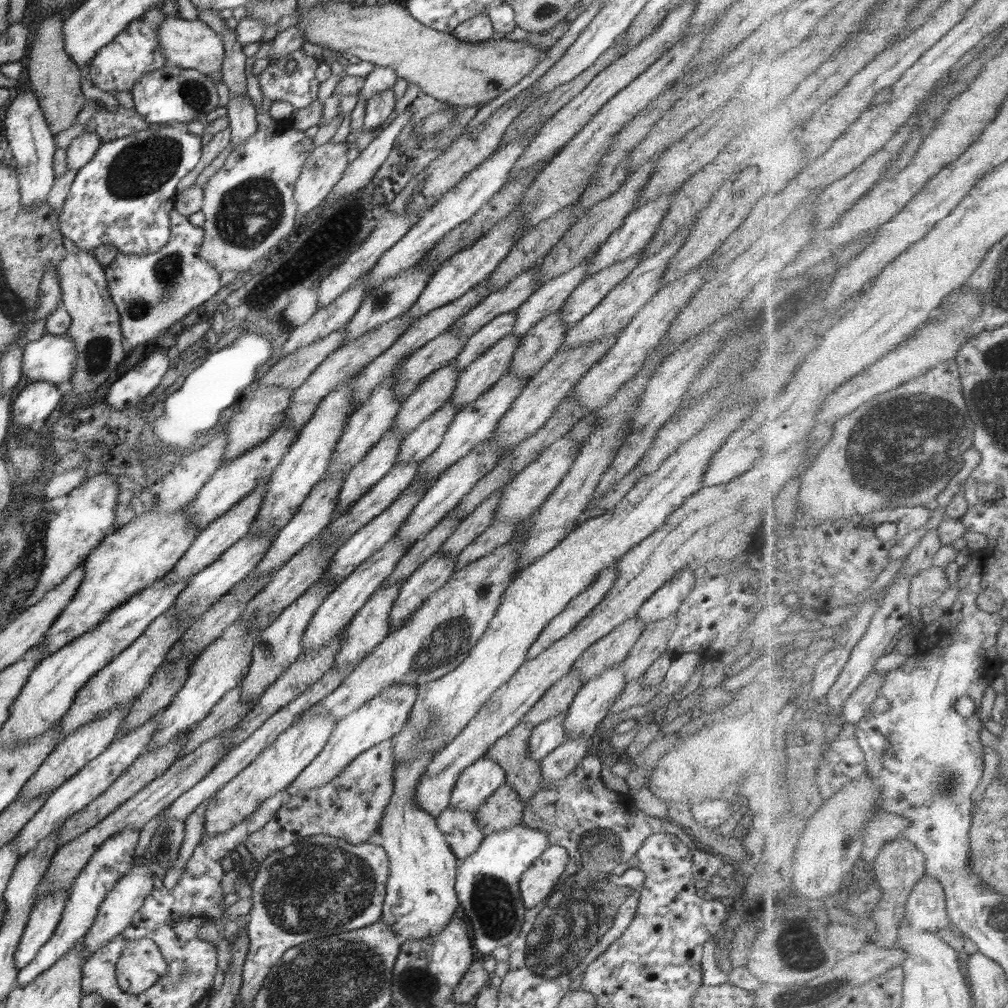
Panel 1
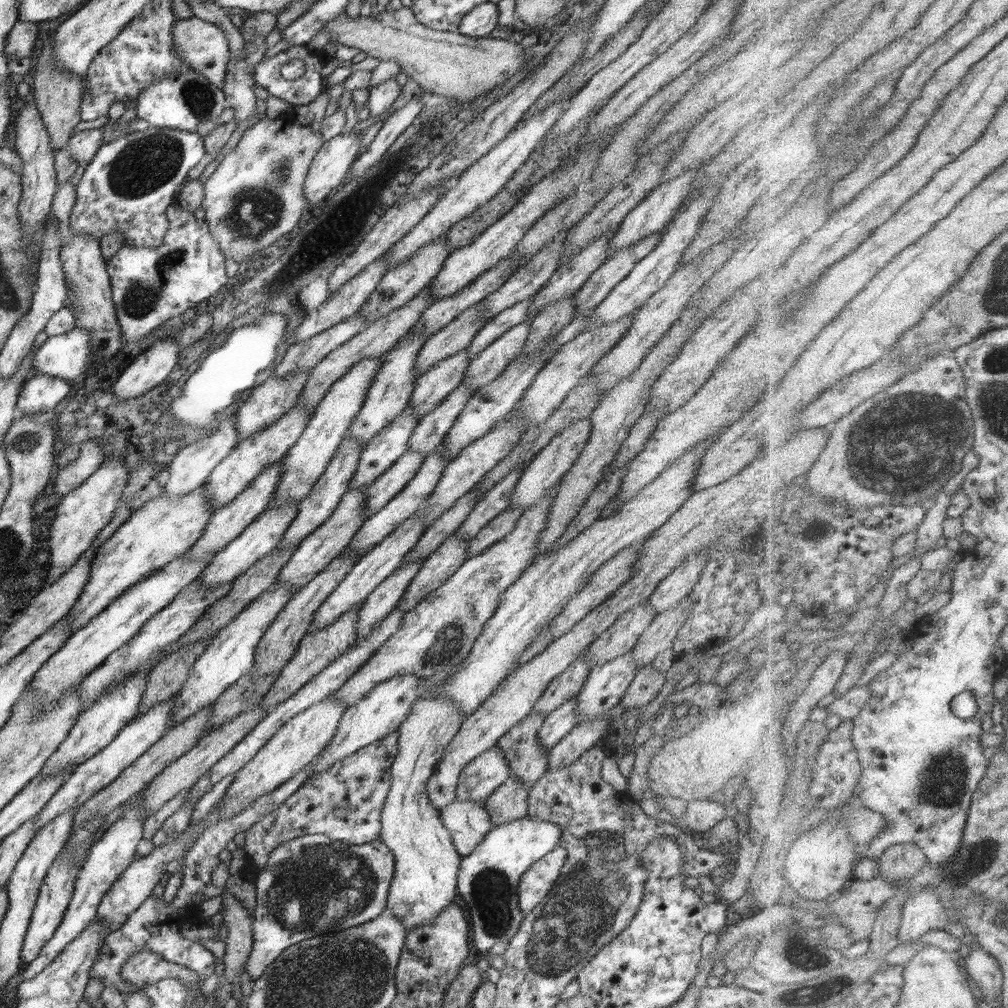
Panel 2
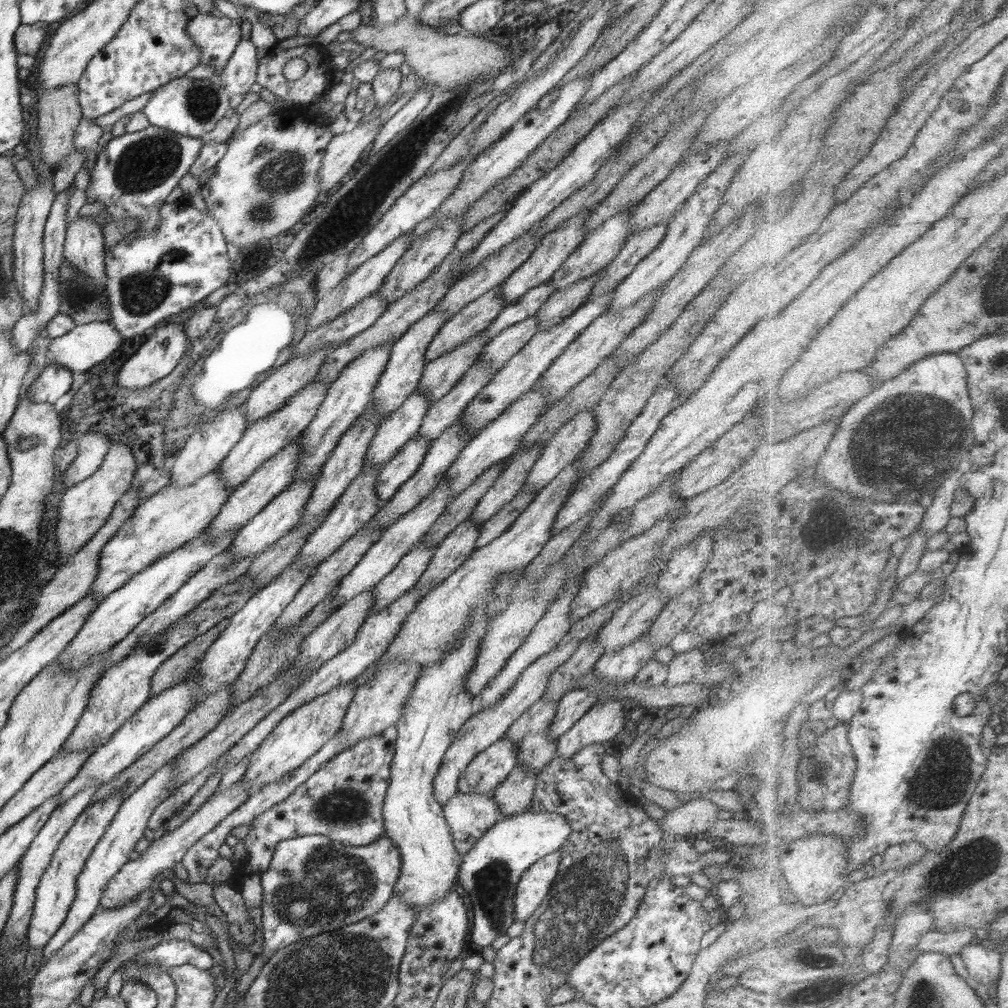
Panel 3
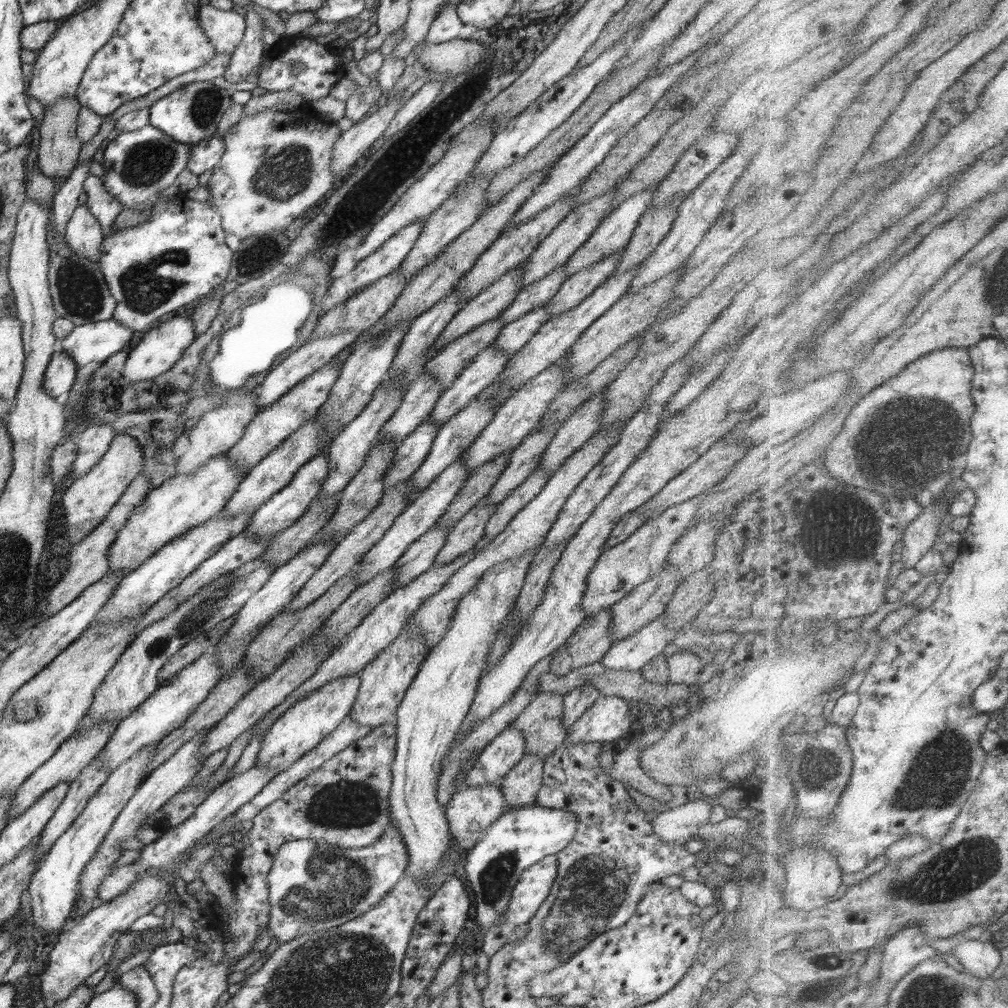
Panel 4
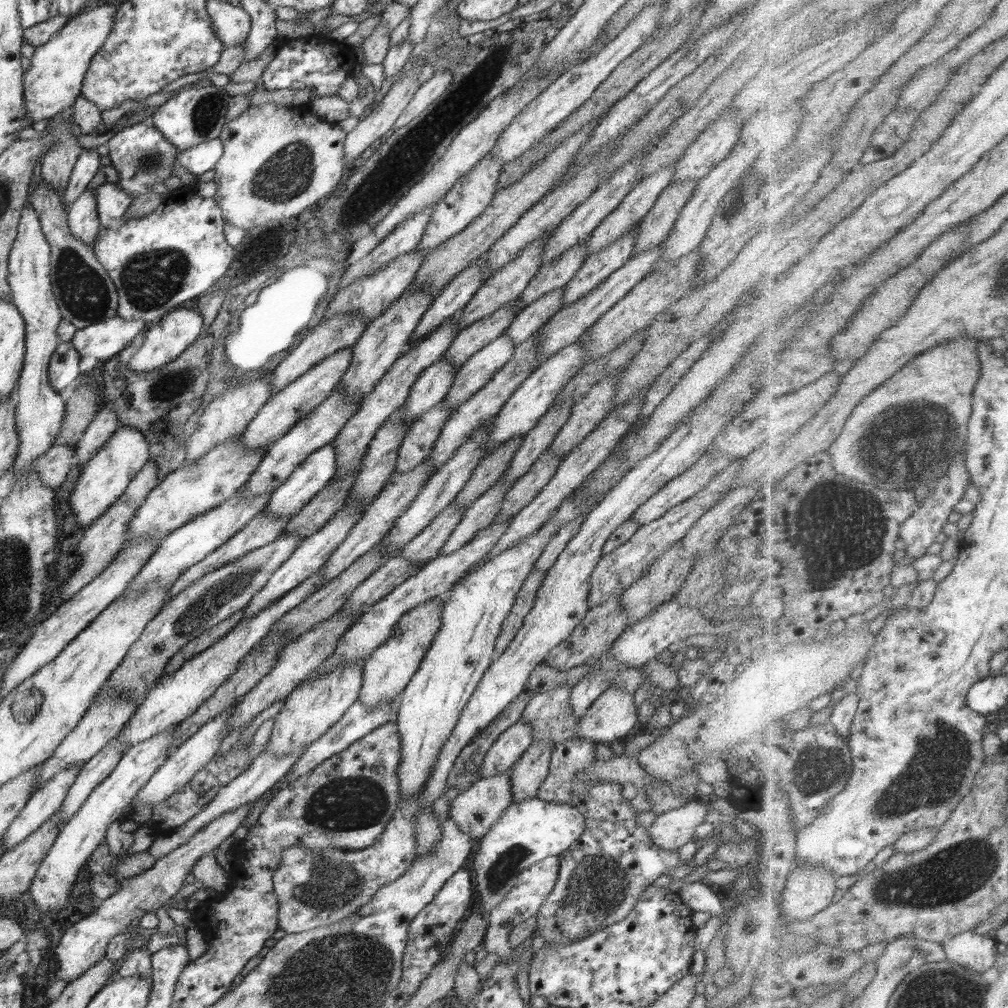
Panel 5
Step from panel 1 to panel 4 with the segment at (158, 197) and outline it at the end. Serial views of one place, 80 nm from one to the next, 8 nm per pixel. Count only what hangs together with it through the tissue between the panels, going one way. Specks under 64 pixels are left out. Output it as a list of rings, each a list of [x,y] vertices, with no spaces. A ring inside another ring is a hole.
[[[148,124],[135,131],[122,131],[107,144],[104,151],[104,165],[107,167],[104,189],[116,197],[123,210],[136,208],[141,204],[153,206],[158,193],[176,184],[178,175],[187,169],[191,145],[174,140],[165,132]]]

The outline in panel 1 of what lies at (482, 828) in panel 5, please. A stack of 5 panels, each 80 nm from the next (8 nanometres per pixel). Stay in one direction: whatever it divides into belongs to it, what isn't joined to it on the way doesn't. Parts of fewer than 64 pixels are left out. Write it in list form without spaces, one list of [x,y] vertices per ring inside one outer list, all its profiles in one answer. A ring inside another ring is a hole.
[[[447,807],[435,819],[438,830],[445,834],[450,850],[460,862],[476,852],[485,837],[477,825],[475,813]]]

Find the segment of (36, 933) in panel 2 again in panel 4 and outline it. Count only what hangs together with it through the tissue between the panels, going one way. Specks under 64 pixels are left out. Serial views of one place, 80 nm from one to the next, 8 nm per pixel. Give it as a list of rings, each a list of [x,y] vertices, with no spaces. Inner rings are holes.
[[[157,742],[143,748],[132,758],[125,760],[116,770],[110,772],[100,790],[90,798],[80,816],[55,840],[46,858],[40,861],[39,869],[31,876],[27,886],[32,909],[34,926],[42,928],[51,937],[55,930],[69,922],[72,908],[79,893],[79,878],[83,868],[95,855],[98,847],[108,834],[112,823],[134,796],[136,789],[143,783],[145,768],[155,753]]]

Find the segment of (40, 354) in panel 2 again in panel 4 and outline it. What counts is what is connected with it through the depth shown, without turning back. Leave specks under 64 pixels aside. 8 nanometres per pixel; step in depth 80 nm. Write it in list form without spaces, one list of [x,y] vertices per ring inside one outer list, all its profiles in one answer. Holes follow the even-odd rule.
[[[113,318],[75,326],[62,340],[60,350],[69,354],[79,368],[89,362],[105,362],[131,344],[133,332]]]

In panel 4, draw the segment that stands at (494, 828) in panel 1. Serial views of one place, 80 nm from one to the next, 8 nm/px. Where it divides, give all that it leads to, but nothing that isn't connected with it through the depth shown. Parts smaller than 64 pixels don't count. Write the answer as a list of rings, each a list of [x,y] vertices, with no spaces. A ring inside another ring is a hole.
[[[525,754],[515,768],[498,780],[510,810],[531,806],[542,784],[544,758]]]

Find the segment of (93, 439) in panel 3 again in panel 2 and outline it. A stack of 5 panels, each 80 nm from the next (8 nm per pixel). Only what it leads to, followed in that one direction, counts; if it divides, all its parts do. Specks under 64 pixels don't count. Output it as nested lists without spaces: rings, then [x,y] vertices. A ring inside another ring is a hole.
[[[94,438],[80,442],[79,448],[78,458],[64,468],[59,468],[59,475],[54,480],[53,488],[56,494],[64,496],[72,492],[79,485],[84,484],[84,481],[89,479],[104,462],[101,446]]]

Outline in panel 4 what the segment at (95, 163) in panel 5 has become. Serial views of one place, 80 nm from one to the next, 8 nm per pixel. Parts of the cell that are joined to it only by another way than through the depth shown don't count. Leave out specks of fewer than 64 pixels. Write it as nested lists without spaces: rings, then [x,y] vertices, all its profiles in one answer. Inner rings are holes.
[[[92,158],[75,167],[69,174],[66,183],[52,197],[51,222],[55,228],[55,238],[63,240],[68,221],[78,206],[79,196],[84,193],[84,180],[90,175],[89,166]]]

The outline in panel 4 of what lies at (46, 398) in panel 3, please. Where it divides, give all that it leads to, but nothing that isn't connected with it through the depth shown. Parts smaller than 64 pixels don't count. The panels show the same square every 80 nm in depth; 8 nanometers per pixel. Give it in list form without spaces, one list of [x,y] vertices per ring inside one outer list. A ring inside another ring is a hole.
[[[65,352],[53,353],[42,381],[43,389],[52,398],[65,397],[76,382],[78,367]]]

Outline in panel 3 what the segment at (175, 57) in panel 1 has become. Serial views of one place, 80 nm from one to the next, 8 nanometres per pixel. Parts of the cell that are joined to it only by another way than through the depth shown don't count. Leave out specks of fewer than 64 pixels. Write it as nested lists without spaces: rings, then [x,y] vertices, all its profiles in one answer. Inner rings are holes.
[[[199,13],[192,17],[185,28],[186,35],[202,49],[200,64],[216,69],[218,76],[241,41],[243,24],[223,14]]]

